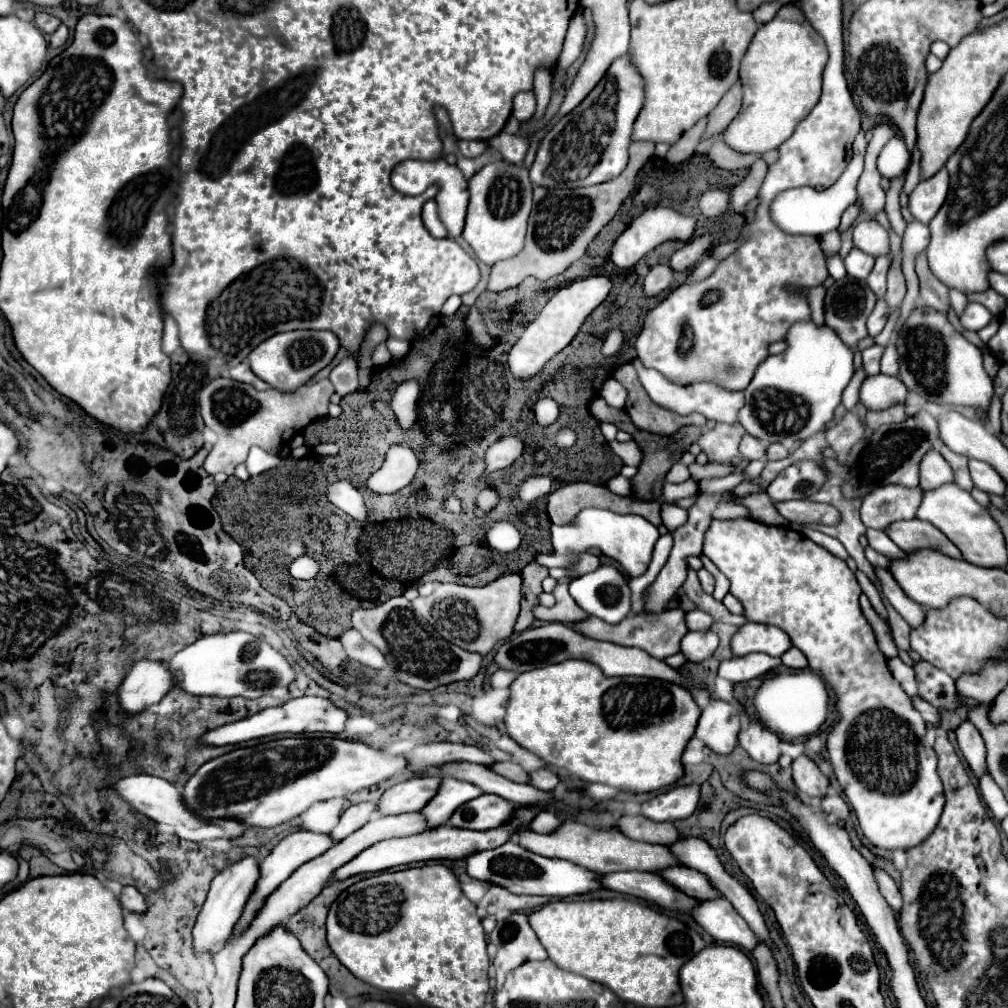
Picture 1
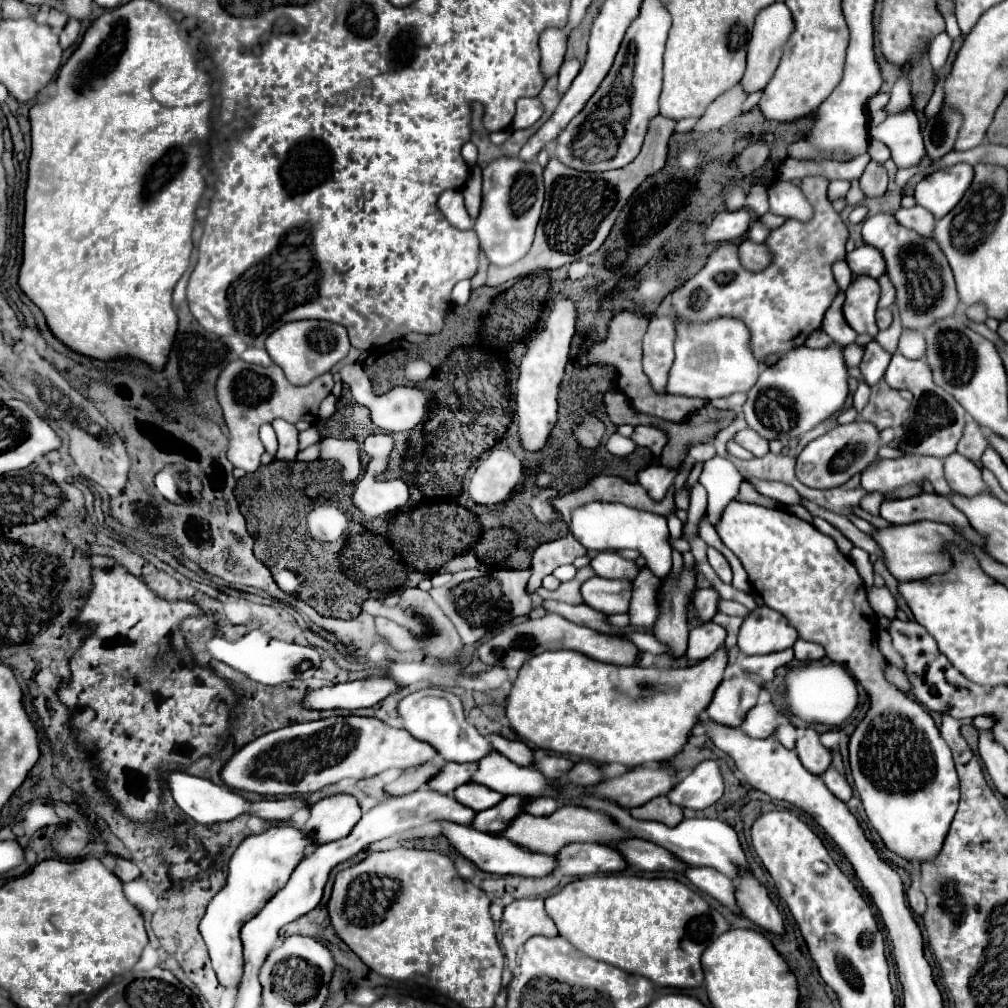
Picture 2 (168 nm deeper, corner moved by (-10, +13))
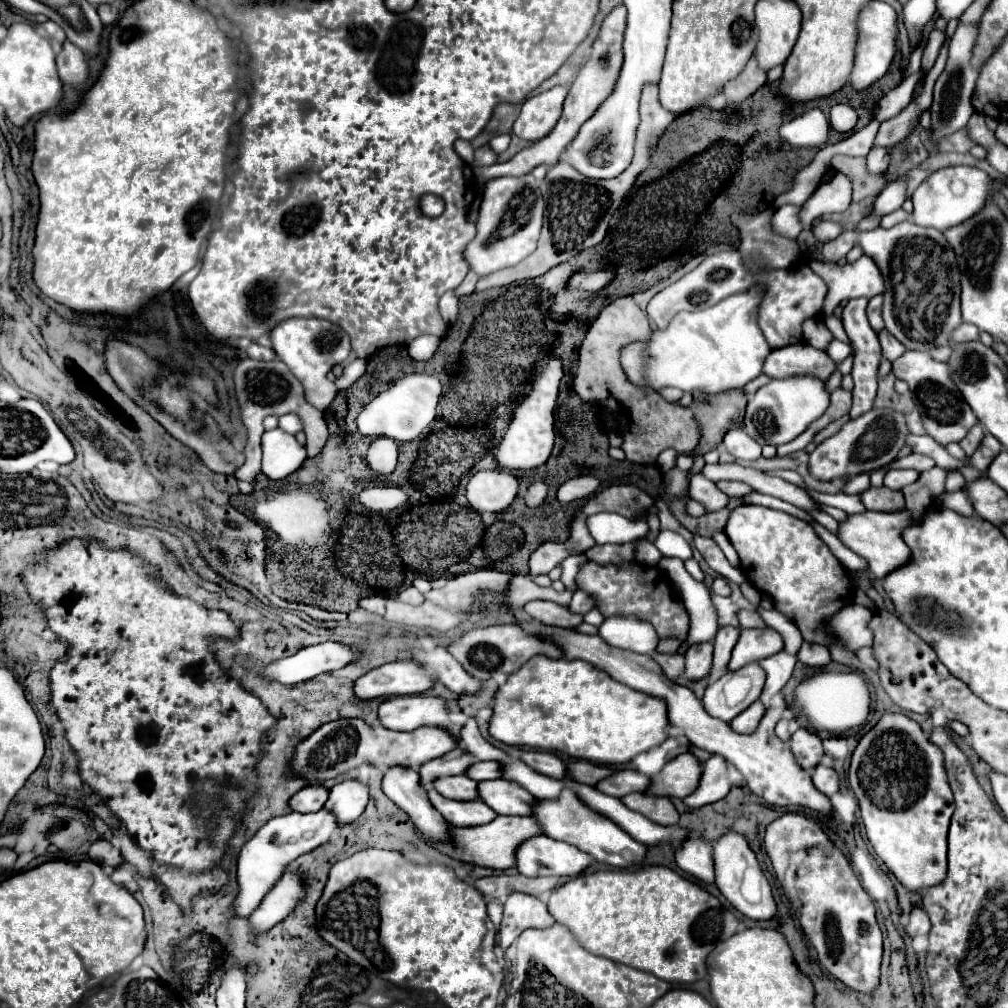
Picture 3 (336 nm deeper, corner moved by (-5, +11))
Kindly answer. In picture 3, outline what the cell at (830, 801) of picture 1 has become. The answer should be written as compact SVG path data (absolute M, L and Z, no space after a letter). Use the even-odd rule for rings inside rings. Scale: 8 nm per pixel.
M819 764L811 770L811 778L813 778L813 784L825 796L833 796L833 794L839 792L839 780L837 780L837 772L833 768L827 768L827 766Z

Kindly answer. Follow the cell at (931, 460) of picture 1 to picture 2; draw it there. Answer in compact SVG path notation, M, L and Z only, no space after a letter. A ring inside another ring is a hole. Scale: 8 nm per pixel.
M958 452L950 454L944 460L944 472L946 472L948 484L952 486L952 490L956 494L970 498L970 496L978 496L978 494L988 492L988 486L982 480L980 468Z

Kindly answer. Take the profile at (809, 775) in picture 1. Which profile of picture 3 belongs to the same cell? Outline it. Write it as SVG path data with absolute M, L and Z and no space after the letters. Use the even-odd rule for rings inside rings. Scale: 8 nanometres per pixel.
M799 728L791 736L791 750L803 770L813 770L821 762L821 756L823 756L821 738L805 728Z

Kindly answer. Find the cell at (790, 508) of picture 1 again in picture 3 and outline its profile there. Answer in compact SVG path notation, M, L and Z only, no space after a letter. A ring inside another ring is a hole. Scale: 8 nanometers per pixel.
M723 480L723 482L717 482L717 486L719 486L719 490L723 490L727 496L747 496L747 494L753 494L755 490L749 486L749 484L745 484L745 482L727 482L727 480Z

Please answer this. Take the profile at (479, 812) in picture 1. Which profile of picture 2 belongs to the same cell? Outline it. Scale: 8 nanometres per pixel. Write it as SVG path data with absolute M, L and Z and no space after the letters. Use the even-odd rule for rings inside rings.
M468 782L468 784L458 786L458 788L452 792L452 796L454 796L460 804L464 804L464 806L476 810L476 812L488 810L488 808L496 806L496 804L504 798L502 794L490 790L490 788L482 786L482 784L474 784L474 782Z

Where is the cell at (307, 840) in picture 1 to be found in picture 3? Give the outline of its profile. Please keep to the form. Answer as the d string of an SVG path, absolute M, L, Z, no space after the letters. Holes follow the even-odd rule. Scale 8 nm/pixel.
M345 780L341 784L335 784L329 790L329 800L325 802L325 808L333 812L339 826L355 822L369 800L369 790L365 784L357 780Z

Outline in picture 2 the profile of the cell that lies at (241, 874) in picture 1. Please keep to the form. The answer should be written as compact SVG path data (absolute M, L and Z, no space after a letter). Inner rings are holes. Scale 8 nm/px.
M270 826L262 834L248 836L234 856L228 862L228 880L226 886L210 900L208 910L200 922L200 934L208 946L214 972L218 982L224 988L238 988L242 980L242 942L240 942L240 928L254 918L262 906L288 882L290 874L298 866L298 862L314 852L314 836L304 834L304 830L296 826Z

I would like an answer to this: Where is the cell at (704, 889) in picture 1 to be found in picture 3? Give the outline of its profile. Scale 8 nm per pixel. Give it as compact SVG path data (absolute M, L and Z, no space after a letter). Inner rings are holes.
M561 792L557 802L539 800L537 812L533 816L539 820L539 824L547 836L581 848L583 852L591 854L597 862L605 862L615 868L631 868L645 860L643 844L637 844L637 840L633 840L627 832L617 828L617 824L613 824L609 818L593 814L593 810L585 808L585 804L581 804L581 800L577 800L577 796L573 796L573 792Z

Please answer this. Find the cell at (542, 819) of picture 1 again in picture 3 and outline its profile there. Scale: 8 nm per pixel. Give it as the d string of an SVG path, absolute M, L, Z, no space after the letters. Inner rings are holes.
M485 780L479 782L481 800L491 806L497 814L513 816L531 816L537 800L525 792L519 784L507 780Z

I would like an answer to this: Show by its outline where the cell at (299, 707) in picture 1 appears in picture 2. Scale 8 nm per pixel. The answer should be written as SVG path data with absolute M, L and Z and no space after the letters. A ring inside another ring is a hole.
M388 676L364 678L364 680L354 680L346 684L324 686L324 688L312 690L306 694L304 706L314 708L314 710L370 708L398 690L400 686Z

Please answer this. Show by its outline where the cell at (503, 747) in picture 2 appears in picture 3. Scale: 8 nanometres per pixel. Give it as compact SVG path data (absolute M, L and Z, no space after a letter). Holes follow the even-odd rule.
M525 750L521 752L521 760L533 768L535 772L547 774L547 776L557 776L557 778L565 778L565 762L551 754L551 752L533 752L533 750Z

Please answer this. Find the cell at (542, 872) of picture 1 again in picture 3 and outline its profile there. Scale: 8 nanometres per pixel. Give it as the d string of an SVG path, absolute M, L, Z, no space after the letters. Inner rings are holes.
M389 768L383 778L383 792L409 814L421 834L439 844L451 840L449 822L429 804L425 788L419 784L417 770L409 768Z

